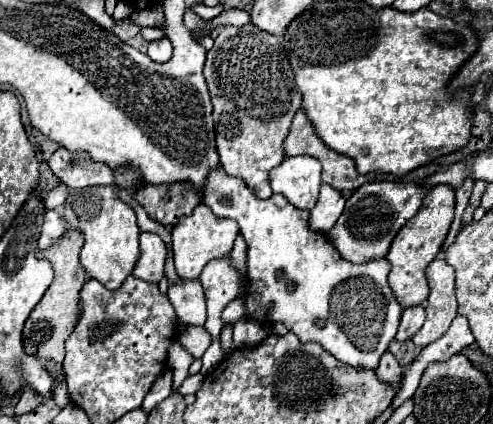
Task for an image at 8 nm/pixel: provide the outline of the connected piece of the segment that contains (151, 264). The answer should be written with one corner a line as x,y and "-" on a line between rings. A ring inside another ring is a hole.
143,231
139,239
139,249
141,249
141,257
135,263
133,275
149,283
159,283
165,267
165,243
157,233

